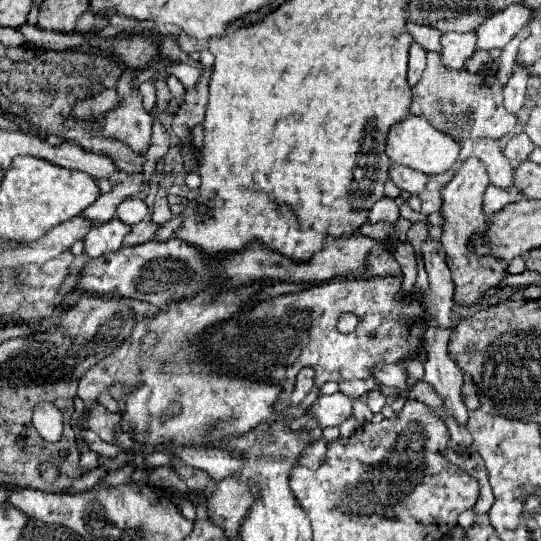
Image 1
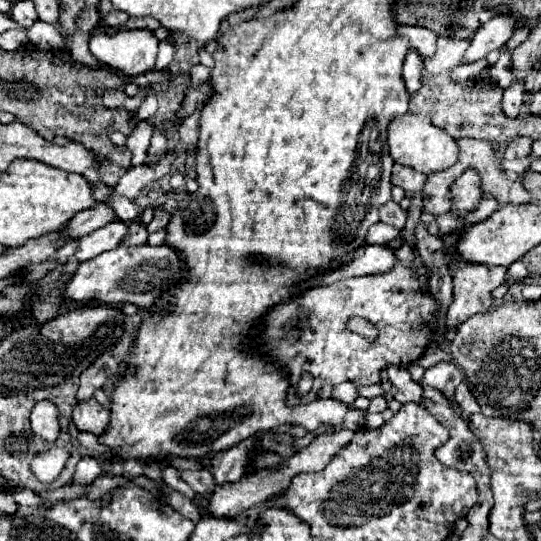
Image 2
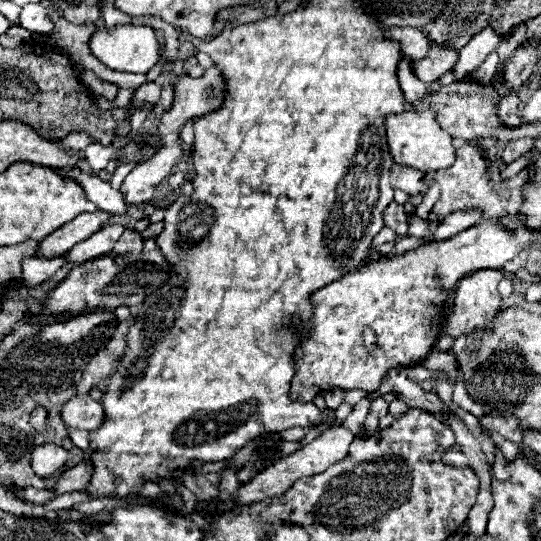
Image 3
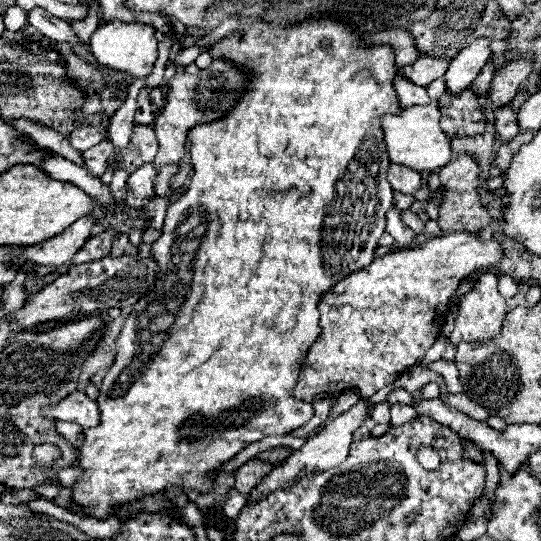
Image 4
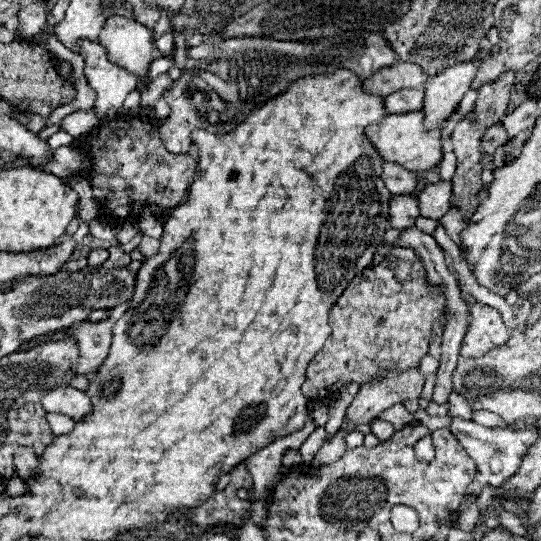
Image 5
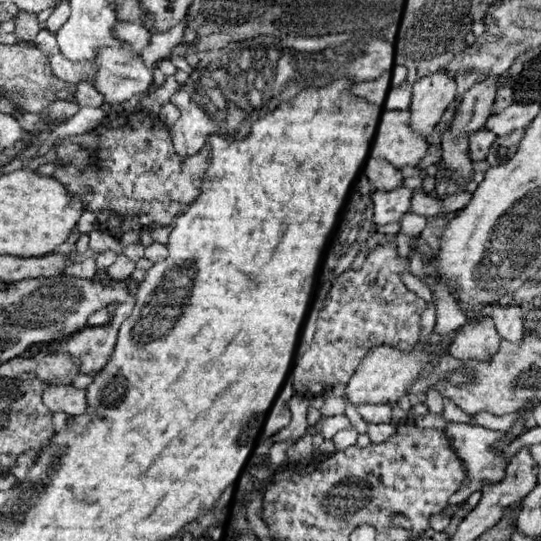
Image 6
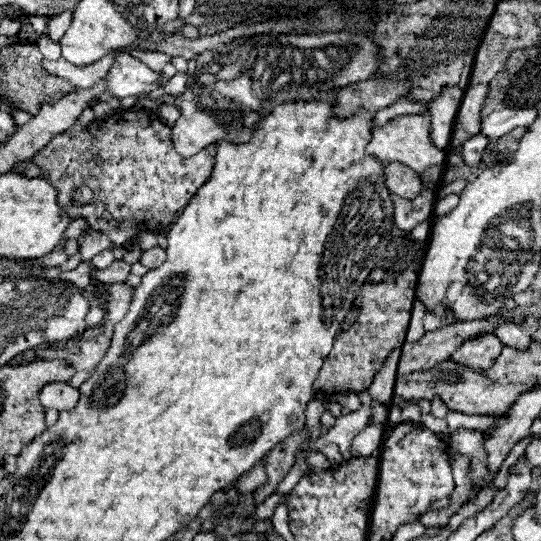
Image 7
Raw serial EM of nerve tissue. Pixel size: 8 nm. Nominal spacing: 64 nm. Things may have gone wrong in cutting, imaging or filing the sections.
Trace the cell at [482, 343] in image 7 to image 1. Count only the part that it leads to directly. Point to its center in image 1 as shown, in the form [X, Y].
[473, 275]

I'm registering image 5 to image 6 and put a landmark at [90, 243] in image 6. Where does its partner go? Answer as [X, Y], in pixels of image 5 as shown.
[83, 241]

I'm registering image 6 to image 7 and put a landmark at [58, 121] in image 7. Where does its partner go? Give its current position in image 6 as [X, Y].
[58, 121]

